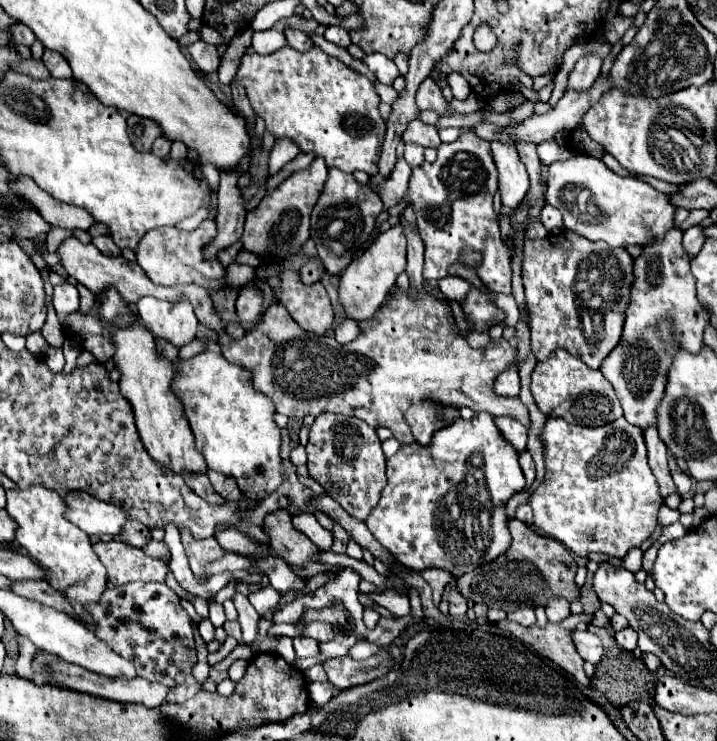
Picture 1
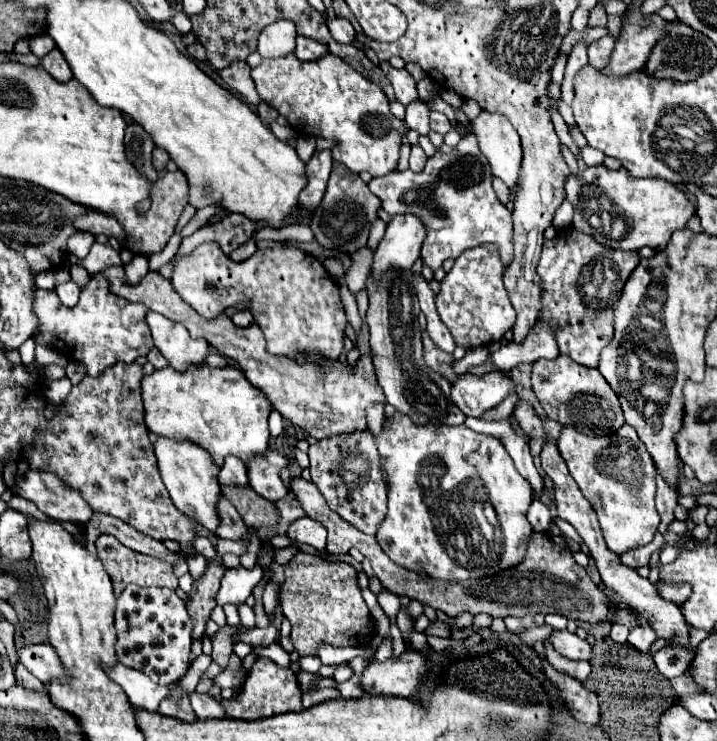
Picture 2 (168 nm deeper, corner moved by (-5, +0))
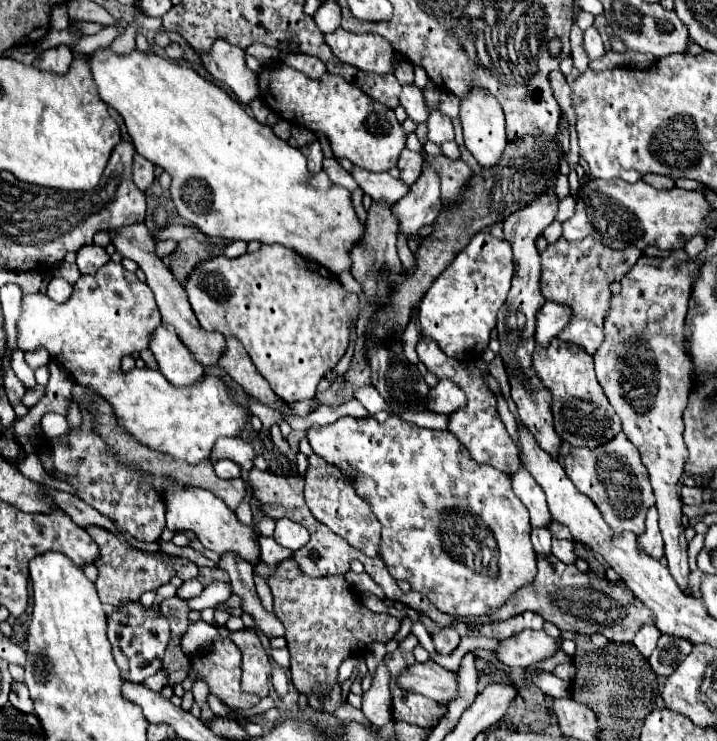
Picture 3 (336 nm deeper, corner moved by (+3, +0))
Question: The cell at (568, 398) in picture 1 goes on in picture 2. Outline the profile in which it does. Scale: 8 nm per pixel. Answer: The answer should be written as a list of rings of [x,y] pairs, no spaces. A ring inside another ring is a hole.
[[[559,355],[553,361],[535,361],[531,371],[531,383],[547,417],[559,421],[561,425],[571,425],[585,435],[611,435],[625,423],[619,399],[611,391],[603,375],[597,369],[573,363],[573,359],[565,355]]]

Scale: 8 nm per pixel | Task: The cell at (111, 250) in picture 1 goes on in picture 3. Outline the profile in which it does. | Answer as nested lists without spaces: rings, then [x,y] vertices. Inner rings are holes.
[[[85,245],[77,251],[77,267],[81,275],[95,275],[105,263],[109,261],[109,255],[99,245]]]

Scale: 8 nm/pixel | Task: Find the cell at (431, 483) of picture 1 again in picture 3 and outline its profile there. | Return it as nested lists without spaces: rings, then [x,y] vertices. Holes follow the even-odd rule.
[[[341,417],[335,423],[325,425],[325,427],[317,427],[317,425],[309,427],[307,441],[319,457],[323,457],[327,463],[339,467],[341,473],[353,481],[357,495],[361,495],[371,505],[373,515],[379,519],[379,523],[383,527],[383,531],[381,531],[381,559],[385,561],[391,577],[397,581],[407,581],[413,591],[427,595],[427,599],[439,611],[443,611],[451,617],[489,617],[497,607],[505,605],[505,601],[509,601],[515,595],[515,591],[533,583],[533,579],[537,575],[537,557],[535,557],[535,551],[533,551],[533,545],[529,539],[529,535],[531,535],[529,513],[525,511],[523,503],[515,497],[515,493],[511,489],[511,477],[489,467],[489,465],[473,463],[469,459],[465,447],[461,447],[461,443],[457,443],[457,439],[449,431],[423,429],[423,427],[399,421],[397,417],[389,417],[385,423],[377,423],[373,417],[369,417],[369,419]]]

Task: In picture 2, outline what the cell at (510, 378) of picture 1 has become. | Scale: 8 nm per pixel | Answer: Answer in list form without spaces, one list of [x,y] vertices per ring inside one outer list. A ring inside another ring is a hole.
[[[465,373],[457,379],[457,383],[453,383],[453,403],[457,403],[465,415],[479,417],[483,411],[497,407],[515,391],[515,381],[505,373]]]

